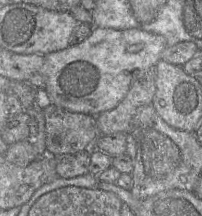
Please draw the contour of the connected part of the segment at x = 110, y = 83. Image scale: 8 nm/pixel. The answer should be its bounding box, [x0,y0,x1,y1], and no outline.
[42,27,166,116]

